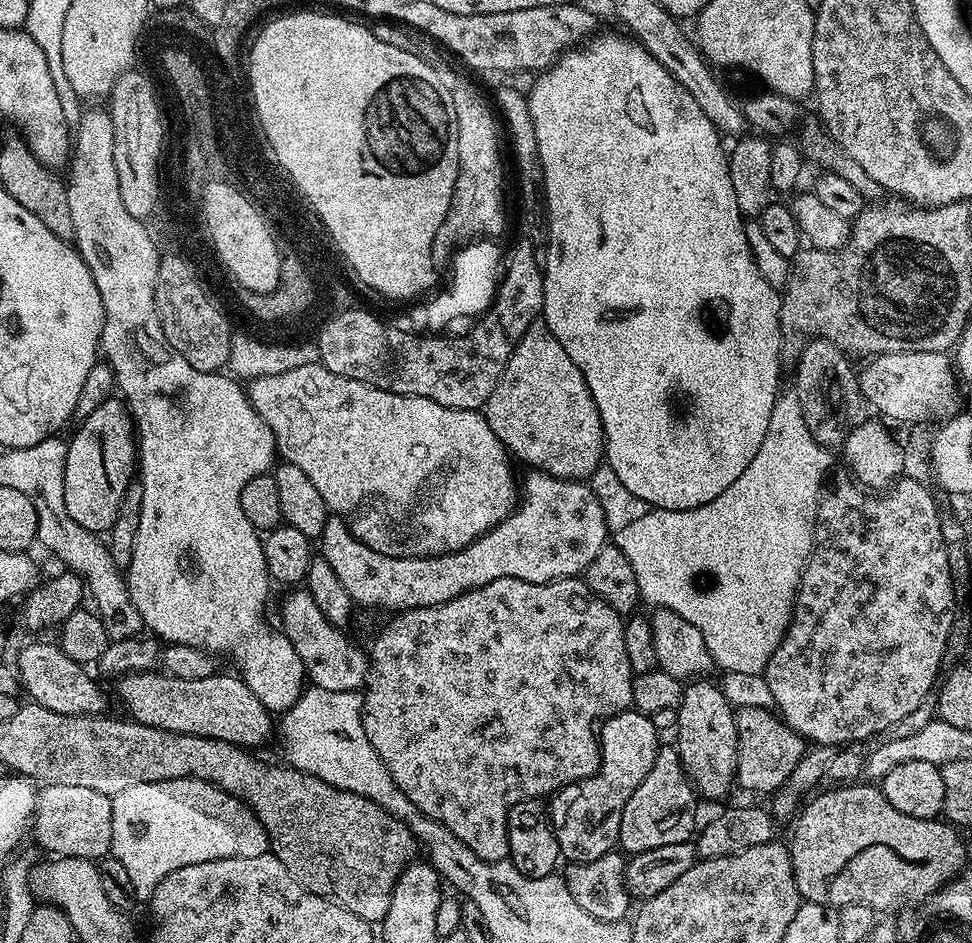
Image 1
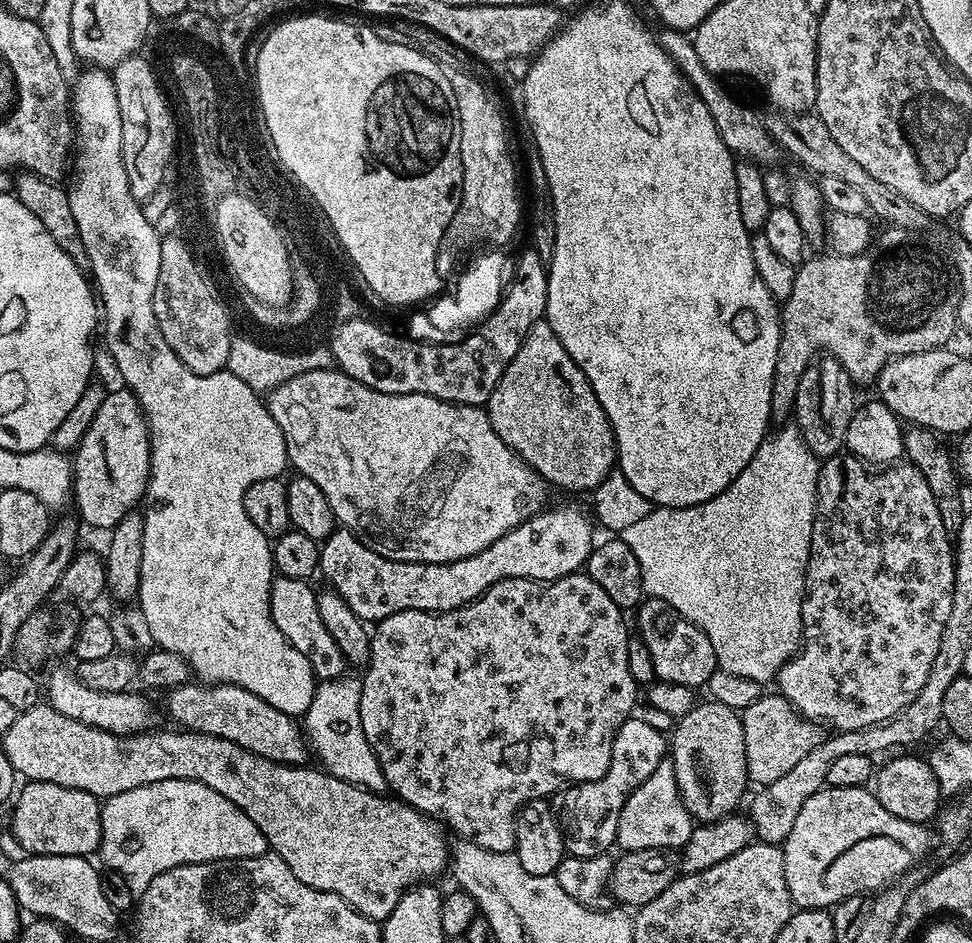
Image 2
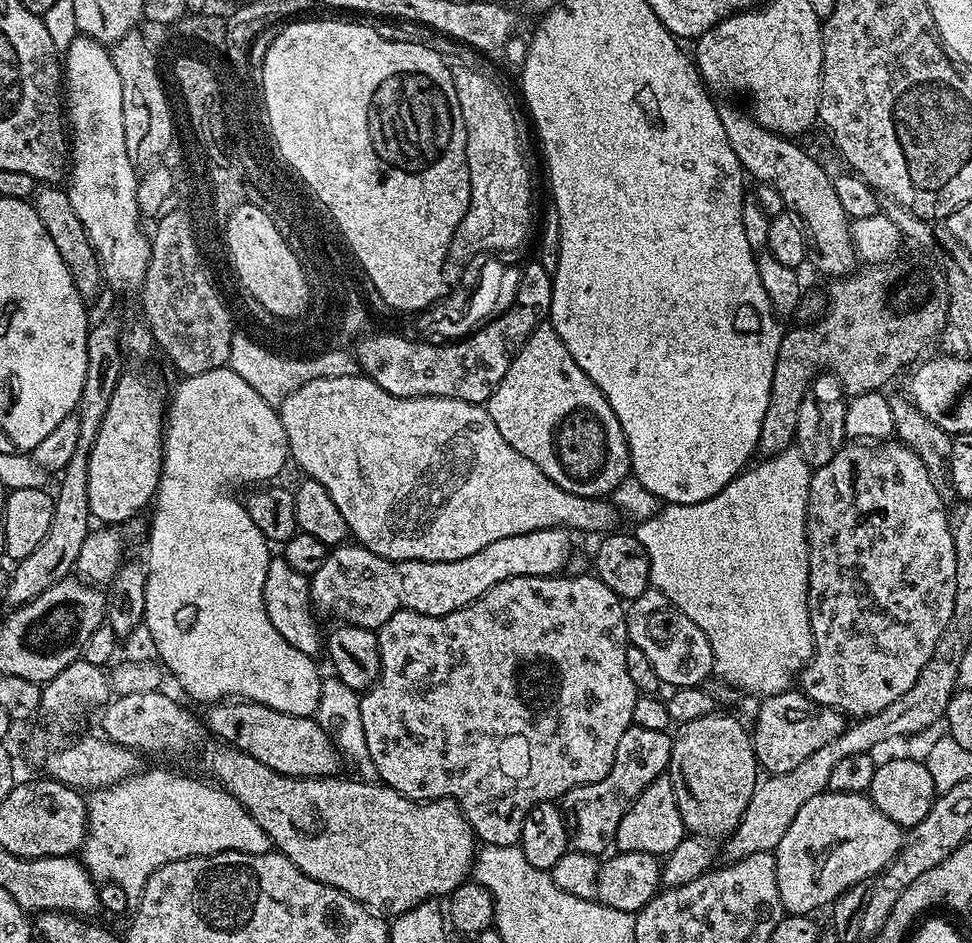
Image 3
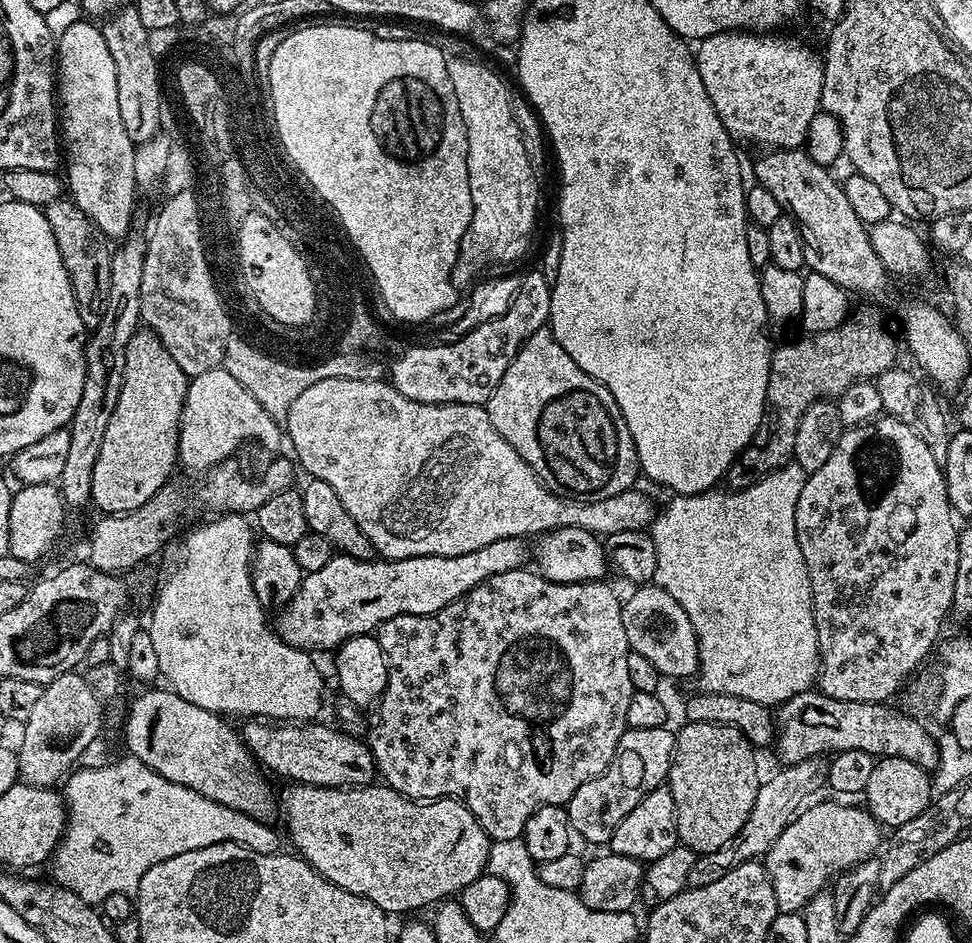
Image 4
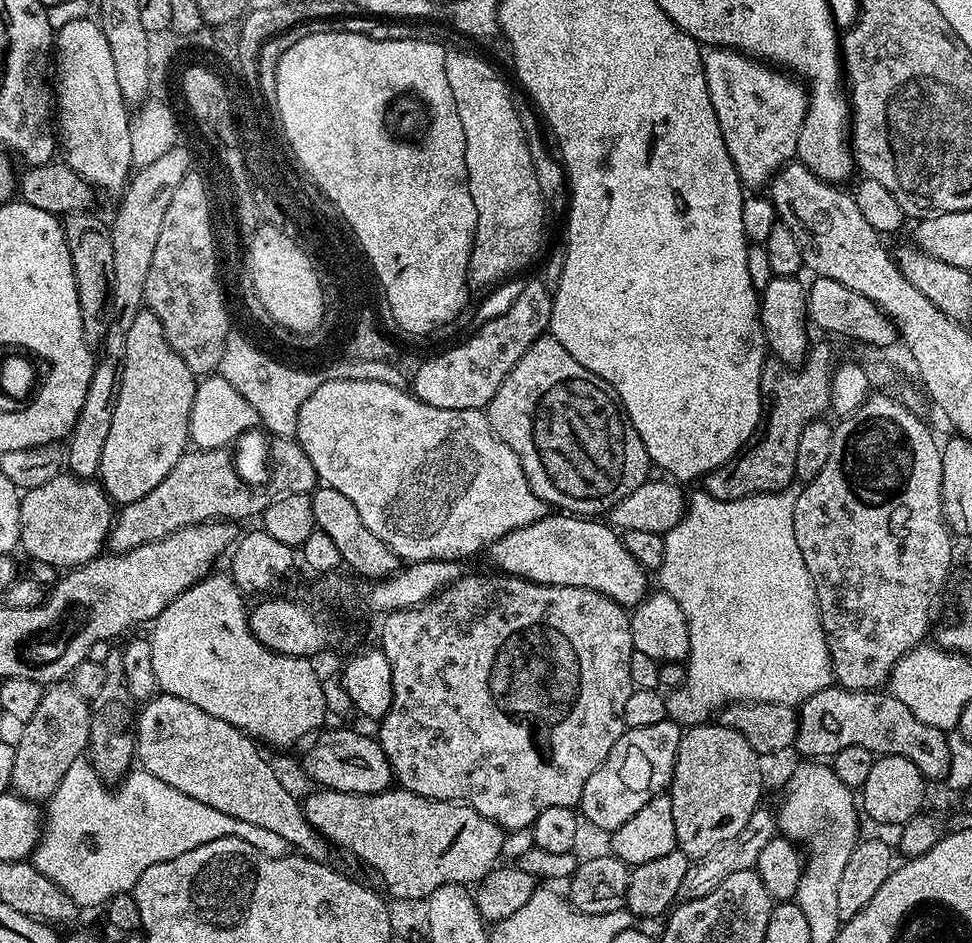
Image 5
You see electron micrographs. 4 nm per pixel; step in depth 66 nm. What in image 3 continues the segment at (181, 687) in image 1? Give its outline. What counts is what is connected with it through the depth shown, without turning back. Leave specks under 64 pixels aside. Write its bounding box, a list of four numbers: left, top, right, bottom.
[206,698,338,776]

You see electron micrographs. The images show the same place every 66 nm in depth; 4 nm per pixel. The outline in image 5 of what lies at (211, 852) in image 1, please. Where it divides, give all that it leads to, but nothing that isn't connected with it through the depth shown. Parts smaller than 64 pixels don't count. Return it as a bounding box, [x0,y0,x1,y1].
[30,758,266,909]

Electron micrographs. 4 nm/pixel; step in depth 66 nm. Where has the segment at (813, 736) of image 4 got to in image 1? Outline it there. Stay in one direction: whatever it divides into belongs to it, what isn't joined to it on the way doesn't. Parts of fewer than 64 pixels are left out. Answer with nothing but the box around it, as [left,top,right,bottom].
[735,708,806,794]

